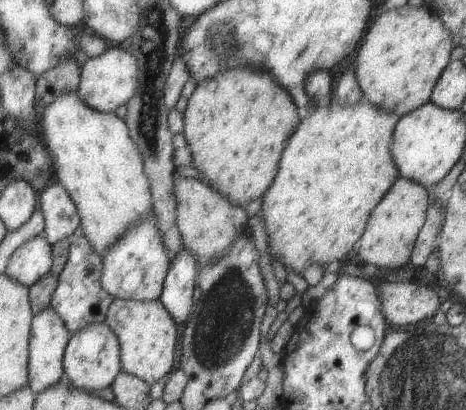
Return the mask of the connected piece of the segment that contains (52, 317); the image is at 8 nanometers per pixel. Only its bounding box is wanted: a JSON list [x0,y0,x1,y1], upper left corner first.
[29,308,72,394]

